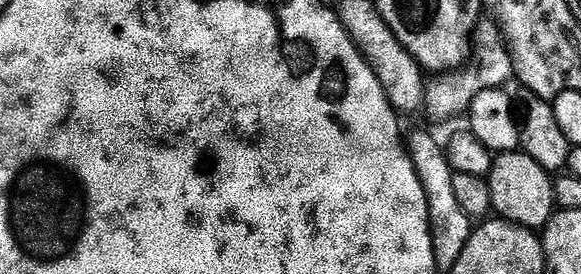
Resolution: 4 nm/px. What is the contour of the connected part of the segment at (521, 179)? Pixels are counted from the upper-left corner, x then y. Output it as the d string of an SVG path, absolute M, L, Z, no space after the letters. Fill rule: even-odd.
M515 150L497 153L493 157L488 181L493 211L501 219L511 220L513 224L519 224L525 228L542 230L554 217L556 201L551 173L544 171L540 162L532 162L532 158L526 152Z

